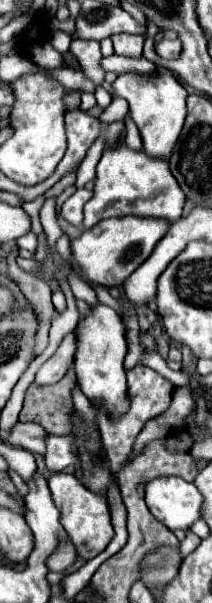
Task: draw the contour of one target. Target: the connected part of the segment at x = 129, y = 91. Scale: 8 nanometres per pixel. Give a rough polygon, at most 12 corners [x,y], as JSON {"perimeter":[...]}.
{"perimeter":[[163,67],[119,75],[145,153],[169,159],[187,89]]}

